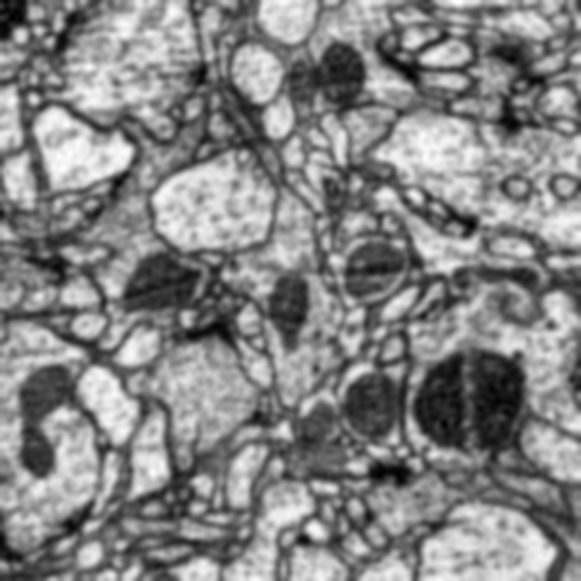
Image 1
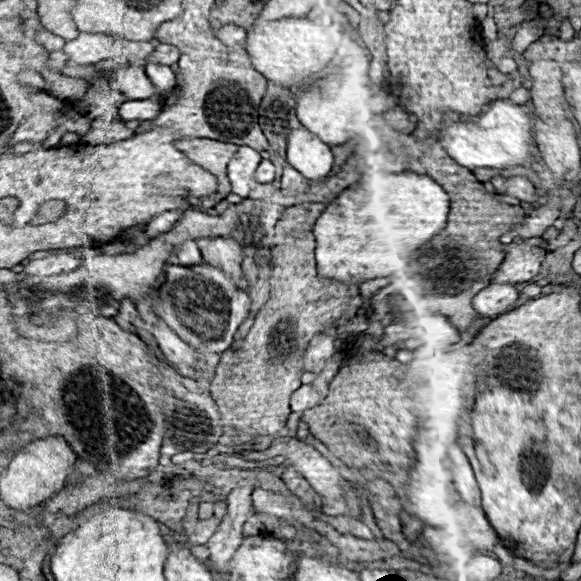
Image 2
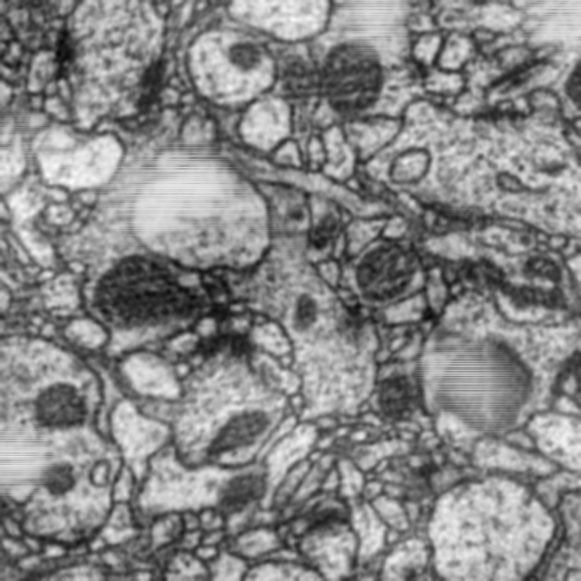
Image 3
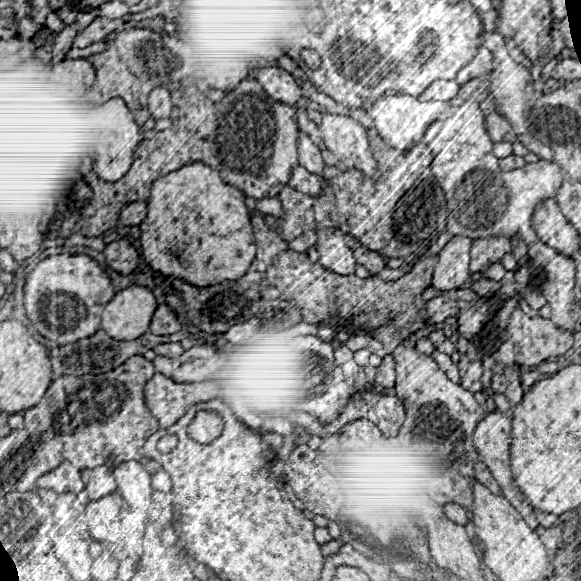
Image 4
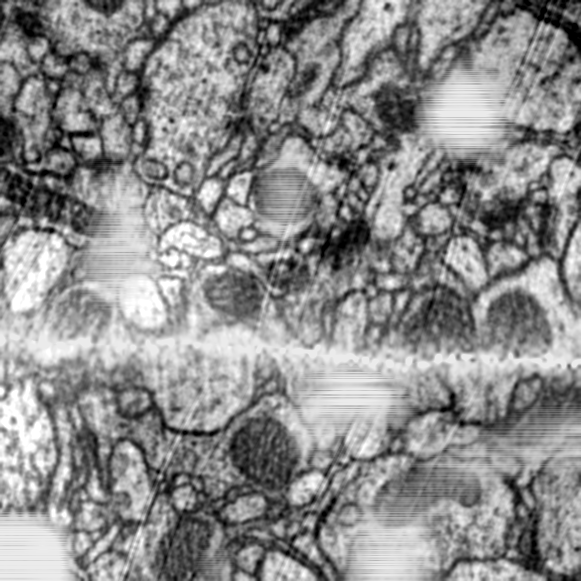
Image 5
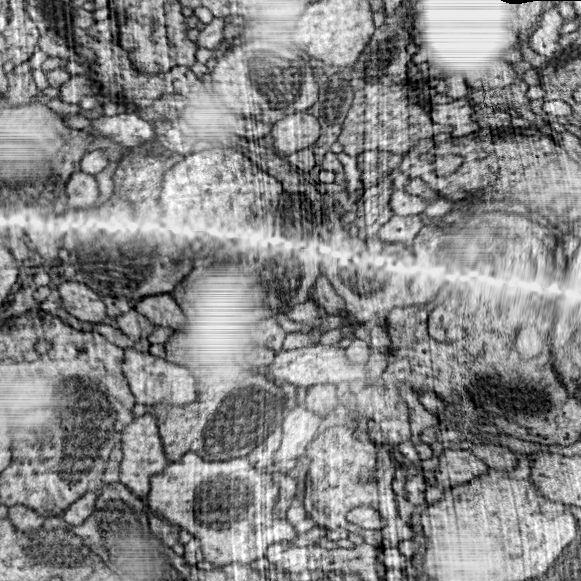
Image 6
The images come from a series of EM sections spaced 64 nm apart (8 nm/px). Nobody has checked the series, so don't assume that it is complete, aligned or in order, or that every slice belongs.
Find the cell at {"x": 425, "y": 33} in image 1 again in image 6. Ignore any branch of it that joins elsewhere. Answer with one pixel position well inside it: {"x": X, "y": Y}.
{"x": 453, "y": 86}

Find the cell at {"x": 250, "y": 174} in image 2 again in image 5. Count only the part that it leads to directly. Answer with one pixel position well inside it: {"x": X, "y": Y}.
{"x": 188, "y": 237}

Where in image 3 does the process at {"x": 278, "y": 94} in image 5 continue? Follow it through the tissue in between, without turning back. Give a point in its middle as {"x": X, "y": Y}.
{"x": 515, "y": 242}

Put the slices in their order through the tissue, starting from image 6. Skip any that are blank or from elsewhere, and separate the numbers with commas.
6, 5, 4, 3, 2, 1

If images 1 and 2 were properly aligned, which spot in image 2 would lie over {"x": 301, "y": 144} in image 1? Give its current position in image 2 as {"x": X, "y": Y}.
{"x": 285, "y": 180}

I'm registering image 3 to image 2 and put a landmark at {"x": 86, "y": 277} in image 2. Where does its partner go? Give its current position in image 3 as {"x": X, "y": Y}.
{"x": 478, "y": 252}

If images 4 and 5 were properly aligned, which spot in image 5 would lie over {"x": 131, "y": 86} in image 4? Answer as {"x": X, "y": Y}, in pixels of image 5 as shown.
{"x": 164, "y": 529}

